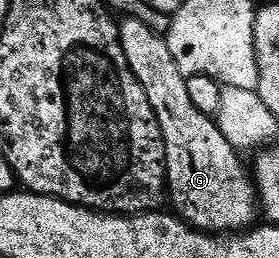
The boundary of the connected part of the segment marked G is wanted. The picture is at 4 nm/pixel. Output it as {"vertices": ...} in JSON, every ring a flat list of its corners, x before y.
{"vertices":[[124,18,118,24,119,37,118,44,119,48,125,53,125,61,127,62,128,69,133,73,133,77,141,85,141,89,145,89,145,97,149,101,149,105,153,105,153,113,157,117,157,125,161,125,161,137,163,138,163,144,165,145,165,157,167,158,167,186,166,190,169,192,169,203,171,203,175,208,173,208,174,214,178,218,182,219,184,223,189,227,195,228,197,231,202,231,204,233,243,233,248,230,256,222,255,211,257,215,257,188,253,182,252,176,243,169,243,163,239,158,241,158,240,152,237,151,233,145,229,143,221,135,221,131,218,128,216,120,212,116,201,113,201,109,197,109,193,105,191,100,191,89,188,80,181,73,181,69,177,69,177,61,173,61,173,53,169,53,169,45,167,44,166,38,164,36,157,34,149,25,143,23,141,20,136,18]]}

